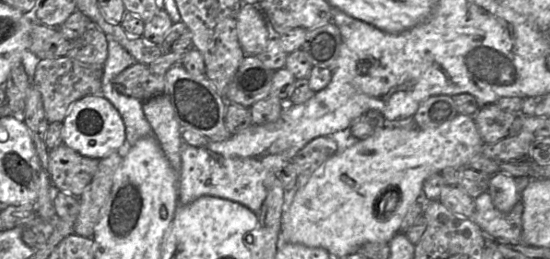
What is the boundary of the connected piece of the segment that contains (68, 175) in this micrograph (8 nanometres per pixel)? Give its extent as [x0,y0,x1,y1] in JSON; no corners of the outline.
[48,144,99,198]

